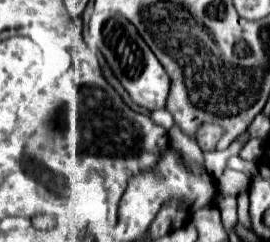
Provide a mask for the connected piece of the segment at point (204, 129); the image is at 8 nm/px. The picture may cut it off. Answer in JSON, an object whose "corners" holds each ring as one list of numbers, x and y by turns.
{"corners":[[201,126,197,132,197,140,201,150,213,150,215,142,221,138,221,128,219,126]]}

